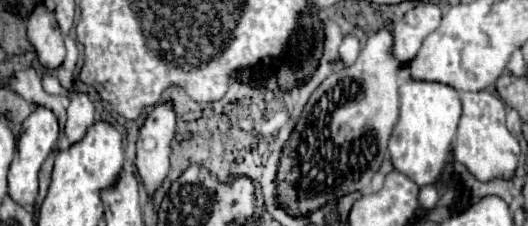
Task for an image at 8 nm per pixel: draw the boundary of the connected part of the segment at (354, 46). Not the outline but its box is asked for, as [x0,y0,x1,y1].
[340,35,360,65]

